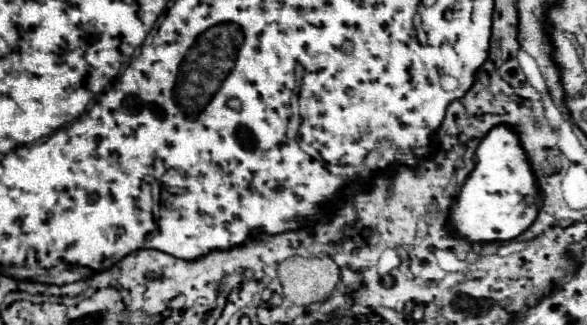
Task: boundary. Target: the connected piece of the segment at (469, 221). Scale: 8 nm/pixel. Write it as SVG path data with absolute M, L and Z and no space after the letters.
M500 124L492 128L480 142L474 156L474 170L462 184L448 212L446 230L470 244L514 240L534 222L538 214L534 196L538 194L540 192L534 180L534 172L526 152L518 142L518 134L512 128Z

